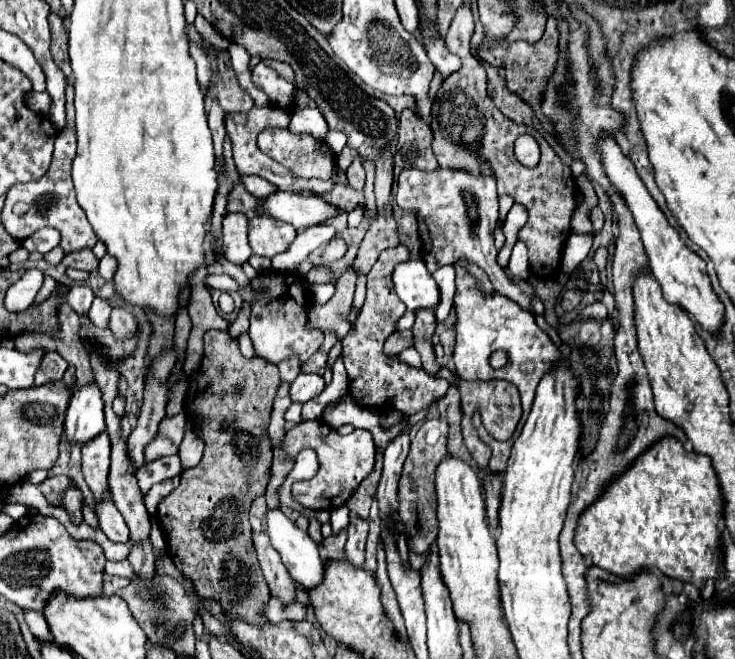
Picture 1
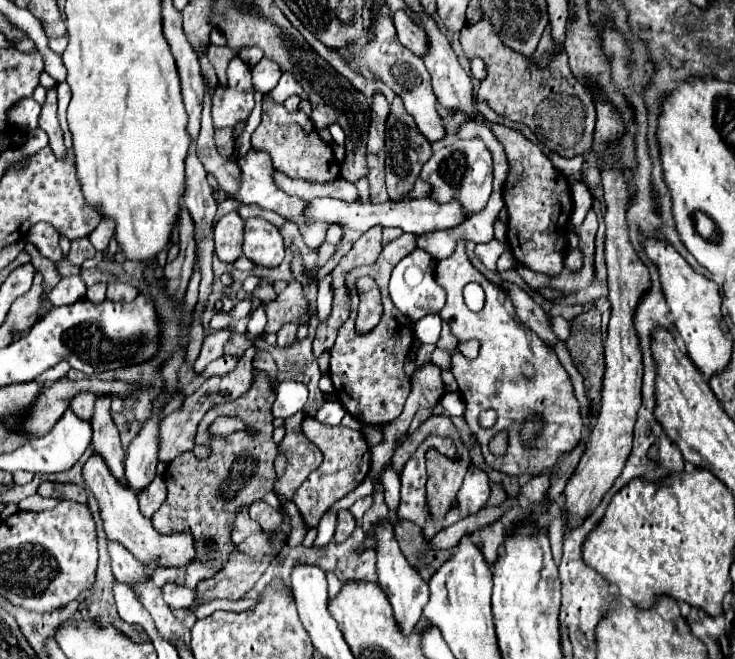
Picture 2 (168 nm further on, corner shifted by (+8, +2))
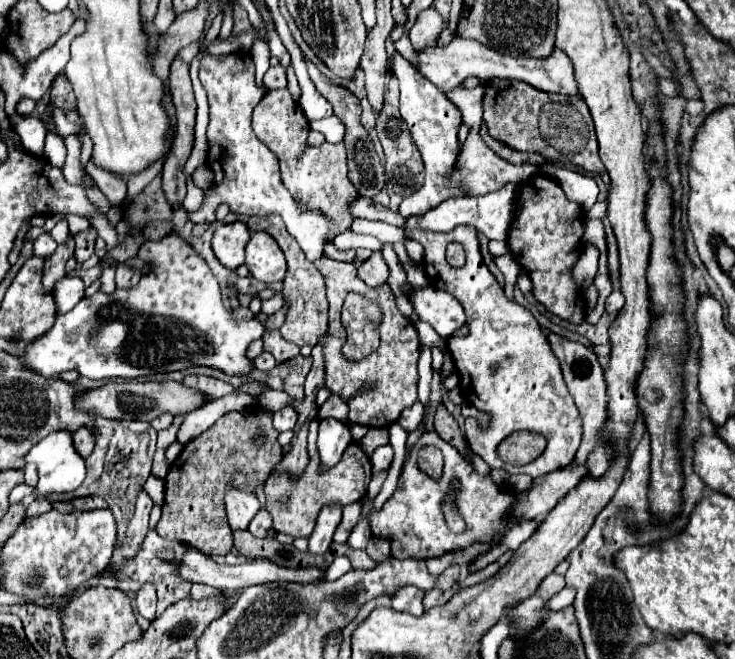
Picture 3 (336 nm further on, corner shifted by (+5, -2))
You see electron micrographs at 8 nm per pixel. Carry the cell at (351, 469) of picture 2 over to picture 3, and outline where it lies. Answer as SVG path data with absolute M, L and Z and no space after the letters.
M317 418L309 424L309 458L311 458L311 462L299 480L289 480L287 476L273 476L265 482L266 509L273 516L273 528L277 532L289 534L293 538L311 536L317 514L323 506L327 506L327 504L345 506L345 504L359 502L367 494L367 486L371 480L371 460L363 452L363 448L355 442L345 448L337 466L333 466L329 472L321 470L321 458L319 458L319 450L317 450Z

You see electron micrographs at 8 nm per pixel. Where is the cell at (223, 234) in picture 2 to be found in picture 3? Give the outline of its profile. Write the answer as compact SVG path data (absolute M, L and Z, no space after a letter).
M243 222L221 224L213 234L213 252L223 266L235 270L245 262L245 246L249 238L251 232Z

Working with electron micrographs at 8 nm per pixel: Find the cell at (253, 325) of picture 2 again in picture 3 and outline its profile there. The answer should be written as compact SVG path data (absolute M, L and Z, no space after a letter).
M169 234L157 242L145 242L141 246L141 258L155 264L153 272L143 276L141 282L131 290L115 290L113 294L95 292L91 298L83 298L67 314L57 314L55 324L39 338L27 342L27 348L19 356L23 366L41 374L43 378L57 378L65 370L77 370L81 376L91 380L105 378L137 378L157 372L183 370L193 364L215 366L229 376L247 374L253 364L245 356L247 346L263 336L263 324L253 318L237 322L231 312L221 304L219 282L211 274L205 260L177 234Z

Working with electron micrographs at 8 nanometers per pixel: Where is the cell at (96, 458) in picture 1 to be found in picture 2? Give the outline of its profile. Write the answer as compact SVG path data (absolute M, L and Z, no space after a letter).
M94 454L84 464L82 476L86 480L88 490L96 496L96 500L100 504L100 512L102 512L102 520L104 520L108 538L114 542L120 542L136 560L140 560L142 564L156 564L156 568L186 568L190 562L194 562L196 548L194 548L192 534L186 534L186 532L174 532L170 536L158 534L152 528L152 522L142 516L142 512L138 508L136 492L122 486L112 476L108 466L104 466L104 460L98 454Z

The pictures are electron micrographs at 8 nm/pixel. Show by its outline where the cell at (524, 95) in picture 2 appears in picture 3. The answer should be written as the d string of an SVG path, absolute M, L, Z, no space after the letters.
M493 78L485 84L483 98L483 122L489 126L489 134L515 150L539 152L547 160L559 164L581 166L587 172L605 172L599 154L593 118L581 96L563 96L543 90L535 90L525 82Z

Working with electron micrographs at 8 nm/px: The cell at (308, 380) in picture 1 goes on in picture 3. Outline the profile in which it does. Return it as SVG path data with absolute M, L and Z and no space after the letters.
M285 406L273 414L273 426L277 428L277 432L293 430L295 422L297 422L297 412L293 406Z

